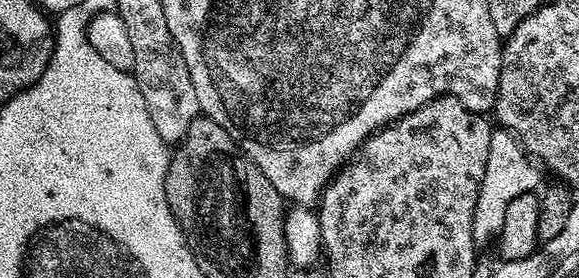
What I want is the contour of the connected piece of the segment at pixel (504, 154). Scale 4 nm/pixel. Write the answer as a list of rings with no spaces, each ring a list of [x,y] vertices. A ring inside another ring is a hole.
[[[495,128],[489,140],[489,160],[485,160],[485,176],[481,180],[481,188],[477,196],[475,209],[475,241],[483,244],[498,239],[501,223],[505,221],[505,211],[517,196],[529,194],[540,189],[539,170],[530,154],[524,150],[518,138],[509,131]],[[539,186],[539,187],[538,187]]]

